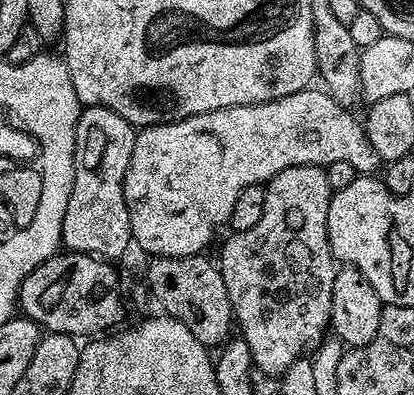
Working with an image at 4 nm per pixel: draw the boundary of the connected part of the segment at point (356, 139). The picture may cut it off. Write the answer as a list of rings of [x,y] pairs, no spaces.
[[[306,89],[299,93],[291,93],[287,97],[279,97],[275,101],[267,101],[266,103],[224,107],[221,111],[199,113],[195,117],[187,117],[174,123],[157,123],[154,127],[140,128],[137,131],[137,140],[131,153],[131,161],[127,165],[125,179],[121,183],[121,192],[129,210],[129,235],[132,242],[136,246],[138,243],[146,251],[146,256],[149,257],[156,257],[158,255],[163,257],[191,257],[192,255],[202,254],[206,250],[204,247],[208,245],[209,238],[216,233],[217,227],[224,228],[228,224],[231,217],[231,209],[235,209],[235,201],[239,201],[239,193],[243,193],[243,189],[268,184],[269,180],[276,177],[279,173],[283,173],[283,169],[294,167],[295,165],[306,163],[312,167],[326,168],[335,161],[347,161],[347,165],[351,165],[358,173],[373,175],[376,172],[376,167],[379,166],[378,168],[380,168],[382,166],[383,160],[377,156],[375,149],[371,149],[371,141],[367,141],[367,133],[362,120],[358,116],[356,119],[352,115],[354,112],[350,108],[337,103],[327,90],[313,90]]]

